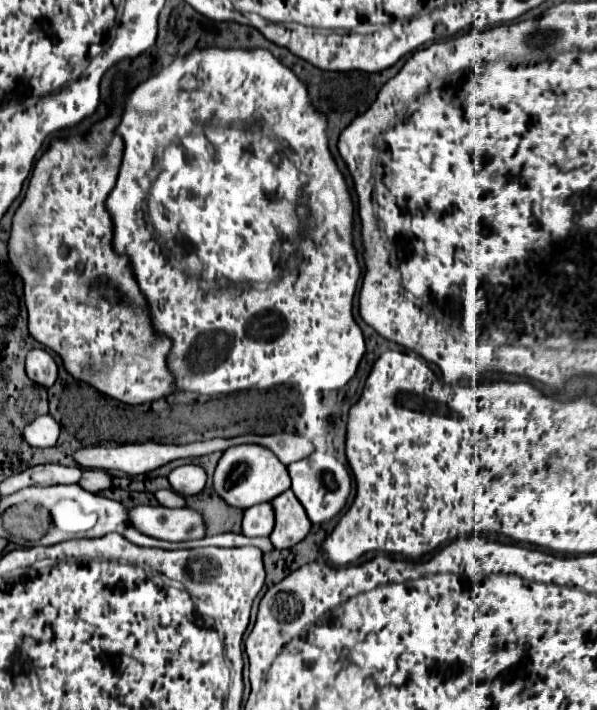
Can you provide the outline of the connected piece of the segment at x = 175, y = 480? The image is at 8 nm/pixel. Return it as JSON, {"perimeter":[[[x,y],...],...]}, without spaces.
{"perimeter":[[[185,464],[185,466],[175,468],[169,474],[169,482],[171,482],[171,488],[177,494],[181,494],[181,496],[193,496],[193,494],[197,494],[197,492],[201,492],[205,488],[207,474],[205,474],[205,470],[201,466]]]}

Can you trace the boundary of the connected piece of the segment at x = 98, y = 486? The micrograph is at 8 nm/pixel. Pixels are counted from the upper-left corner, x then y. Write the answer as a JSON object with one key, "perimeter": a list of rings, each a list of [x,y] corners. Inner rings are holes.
{"perimeter":[[[85,470],[79,486],[97,494],[97,492],[103,492],[103,490],[111,488],[111,480],[113,480],[111,474],[107,474],[105,470]]]}

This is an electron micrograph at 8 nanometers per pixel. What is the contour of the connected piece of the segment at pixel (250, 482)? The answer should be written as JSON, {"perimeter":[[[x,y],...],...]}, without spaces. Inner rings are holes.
{"perimeter":[[[241,444],[223,452],[213,476],[213,486],[217,488],[217,494],[221,494],[225,502],[229,502],[229,506],[245,510],[261,502],[271,502],[273,498],[289,490],[291,478],[287,474],[287,466],[281,464],[269,448],[259,444]]]}

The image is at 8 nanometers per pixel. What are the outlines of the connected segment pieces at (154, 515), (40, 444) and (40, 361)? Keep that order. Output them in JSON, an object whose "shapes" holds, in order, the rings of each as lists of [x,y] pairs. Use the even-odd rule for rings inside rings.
{"shapes":[[[[135,506],[129,510],[131,522],[147,536],[183,542],[205,536],[203,516],[191,508],[163,508],[163,506]]],[[[47,414],[47,416],[37,416],[35,422],[31,422],[23,436],[25,440],[29,442],[29,446],[35,446],[35,448],[51,448],[55,446],[57,438],[59,438],[59,424]]],[[[33,348],[27,354],[27,376],[45,388],[51,388],[57,380],[57,364],[51,358],[51,354],[47,354],[41,348]]]]}

